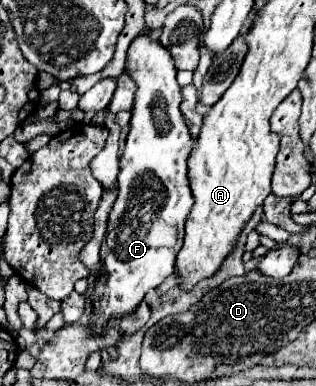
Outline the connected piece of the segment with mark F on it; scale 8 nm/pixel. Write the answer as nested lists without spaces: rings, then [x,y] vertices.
[[[138,35],[126,55],[126,71],[132,81],[138,85],[134,105],[132,105],[132,119],[130,119],[130,133],[126,139],[124,153],[120,157],[120,175],[118,175],[118,197],[108,217],[108,231],[102,243],[102,263],[106,277],[100,277],[94,289],[94,321],[92,327],[100,331],[110,315],[124,315],[132,313],[136,305],[144,299],[144,295],[158,287],[168,275],[174,273],[176,255],[184,243],[184,221],[188,211],[192,209],[192,191],[188,187],[188,155],[192,153],[194,139],[190,137],[188,125],[184,123],[180,111],[180,85],[176,83],[176,67],[168,49],[162,47],[158,39],[150,35]]]

